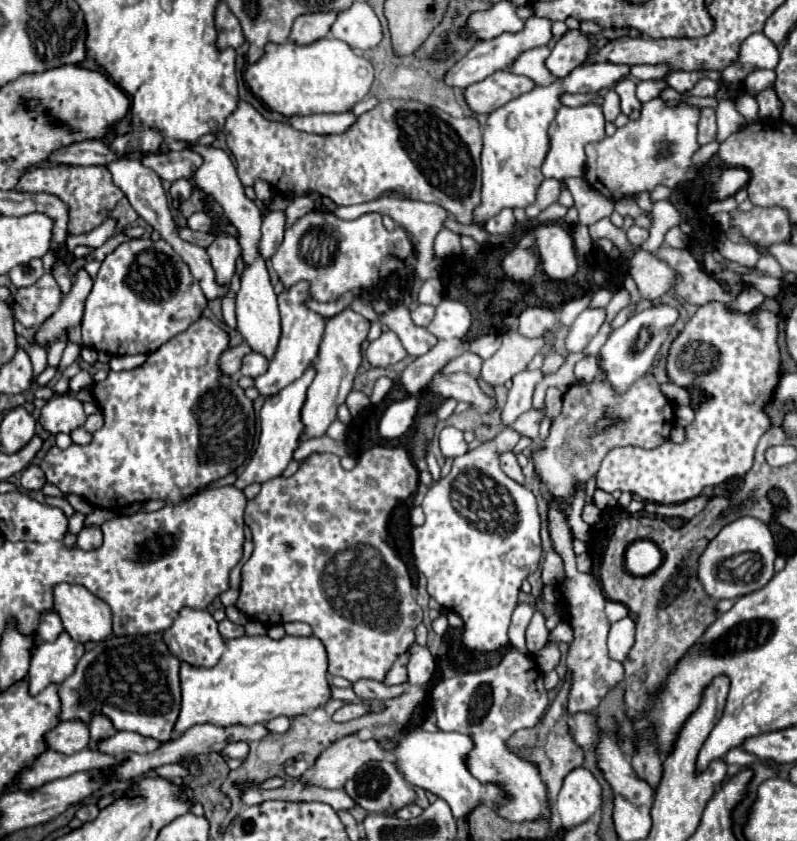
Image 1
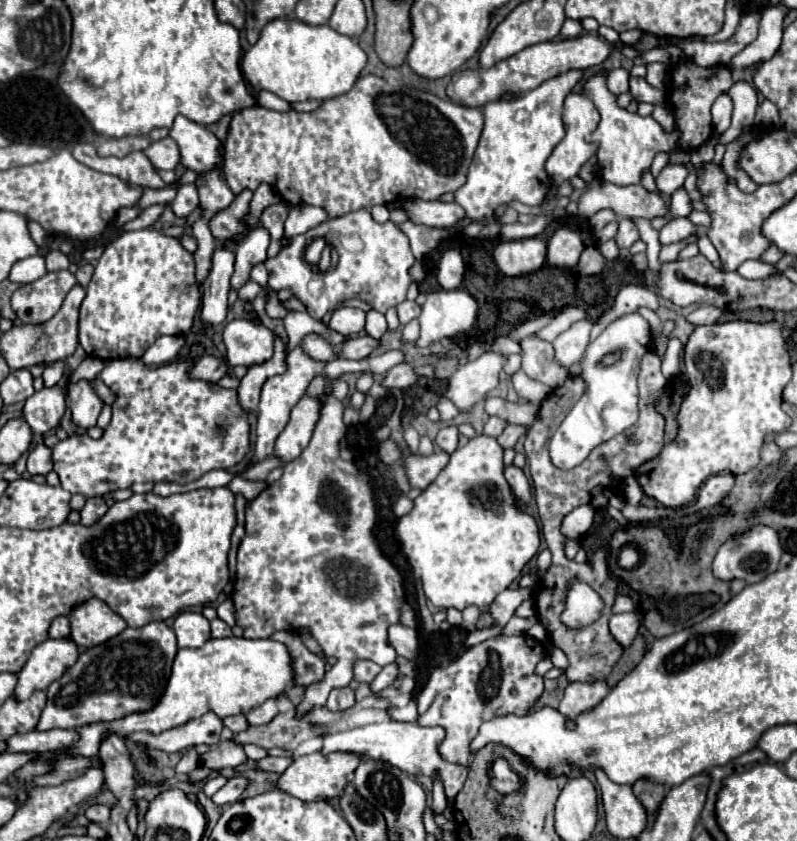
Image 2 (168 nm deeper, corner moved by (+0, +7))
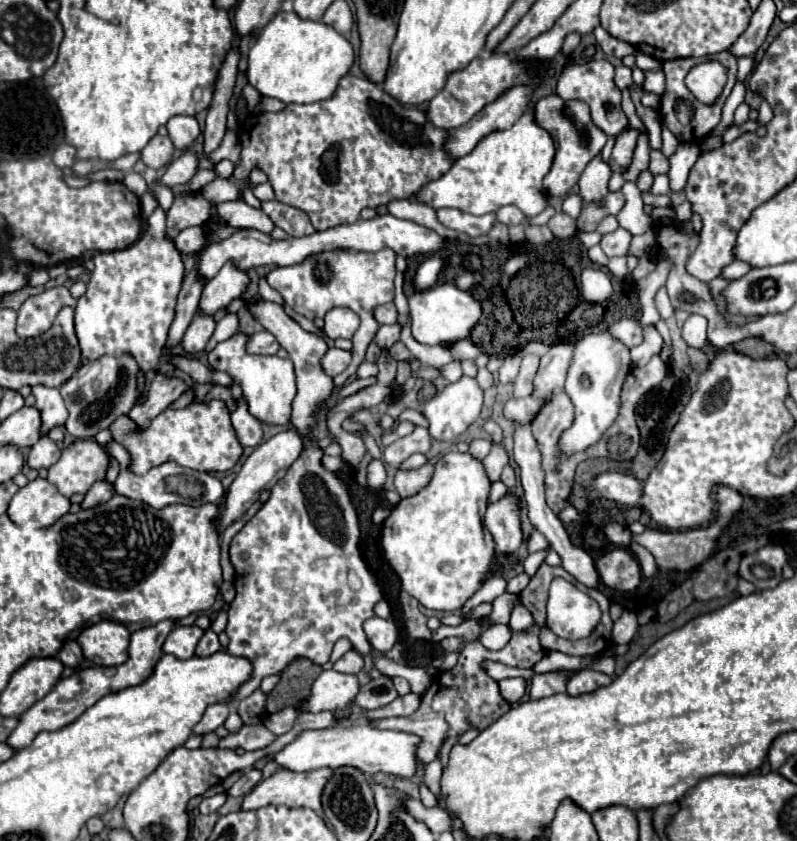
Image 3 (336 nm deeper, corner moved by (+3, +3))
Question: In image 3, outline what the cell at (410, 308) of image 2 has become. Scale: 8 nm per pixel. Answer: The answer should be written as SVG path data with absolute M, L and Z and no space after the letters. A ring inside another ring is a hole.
M384 303L384 305L380 305L380 309L376 309L376 321L380 321L380 325L396 323L396 321L398 321L396 305L394 305L394 303Z

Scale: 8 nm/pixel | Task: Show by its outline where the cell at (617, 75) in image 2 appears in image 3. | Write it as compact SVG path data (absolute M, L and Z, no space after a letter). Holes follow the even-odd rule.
M626 65L616 67L614 83L616 83L616 87L618 87L620 91L624 91L626 87L630 87L630 85L632 85L632 71L630 71L630 67L626 67Z

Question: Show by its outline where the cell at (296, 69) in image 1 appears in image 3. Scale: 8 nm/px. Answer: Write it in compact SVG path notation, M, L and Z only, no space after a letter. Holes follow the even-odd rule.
M280 11L276 17L260 31L254 45L248 53L248 83L256 87L264 97L274 97L284 103L314 103L322 99L330 99L340 83L342 77L348 75L350 67L354 65L354 49L352 45L336 33L330 25L324 25L322 21L308 21L300 19L296 13Z

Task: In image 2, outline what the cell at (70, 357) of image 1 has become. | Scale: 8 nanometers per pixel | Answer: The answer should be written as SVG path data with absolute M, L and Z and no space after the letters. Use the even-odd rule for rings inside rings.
M57 361L57 363L49 365L49 367L43 371L43 383L45 383L45 387L55 387L55 385L61 381L63 371L65 371L65 363L63 363L63 361Z

